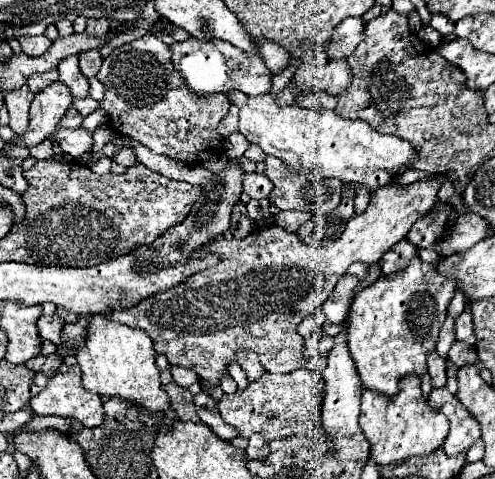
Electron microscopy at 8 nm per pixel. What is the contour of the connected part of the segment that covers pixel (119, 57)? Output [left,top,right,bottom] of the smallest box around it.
[96,34,230,164]

